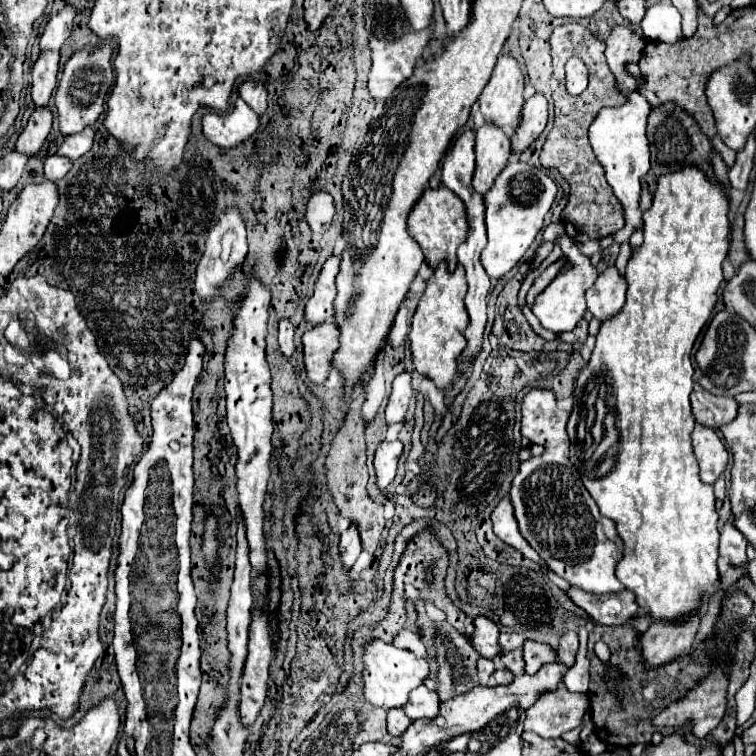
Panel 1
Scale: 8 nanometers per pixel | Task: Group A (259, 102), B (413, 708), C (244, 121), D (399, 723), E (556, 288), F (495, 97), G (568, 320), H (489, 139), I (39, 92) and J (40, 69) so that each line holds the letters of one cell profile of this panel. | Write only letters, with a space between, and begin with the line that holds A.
A
B
C
D
E G
F
H
I J

